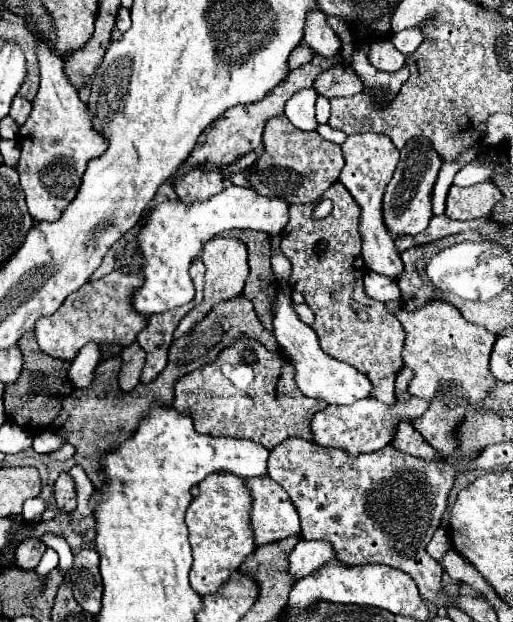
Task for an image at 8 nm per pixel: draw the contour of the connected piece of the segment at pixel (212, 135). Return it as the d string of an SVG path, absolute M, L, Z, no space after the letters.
M315 54L315 58L293 70L289 74L289 78L279 84L267 98L259 100L259 102L253 102L253 104L239 104L239 106L233 106L229 108L229 112L225 112L225 116L221 116L221 120L215 120L213 124L209 124L209 128L205 128L205 132L201 132L193 152L189 154L189 160L185 160L185 164L179 168L179 172L171 178L171 184L179 178L179 176L185 176L185 172L189 170L195 170L195 168L203 168L203 170L223 170L225 166L231 166L235 160L239 160L241 156L249 154L249 152L257 152L261 148L261 134L263 134L263 128L265 128L265 122L273 116L279 116L283 114L283 106L285 102L301 88L311 88L313 86L313 80L325 72L327 68L335 66L341 62L341 56L335 56L335 58L321 58L319 54Z

